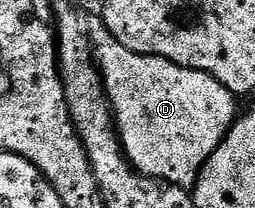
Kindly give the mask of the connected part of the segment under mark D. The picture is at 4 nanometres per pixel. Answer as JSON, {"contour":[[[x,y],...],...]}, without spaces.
{"contour":[[[103,29],[97,31],[97,35],[93,34],[90,39],[94,48],[94,62],[98,68],[99,78],[102,80],[108,105],[112,109],[112,118],[114,120],[116,134],[120,140],[120,146],[124,149],[125,159],[131,163],[133,171],[137,171],[140,175],[145,175],[148,179],[154,179],[174,187],[191,188],[193,184],[195,184],[196,179],[200,176],[200,170],[204,168],[204,162],[211,157],[214,153],[214,149],[218,149],[218,145],[228,136],[228,130],[231,129],[233,123],[236,122],[238,118],[238,110],[236,111],[236,103],[238,103],[237,96],[229,93],[214,77],[210,77],[210,73],[183,67],[177,63],[172,63],[169,59],[163,59],[157,55],[139,55],[123,47],[108,31]]]}

